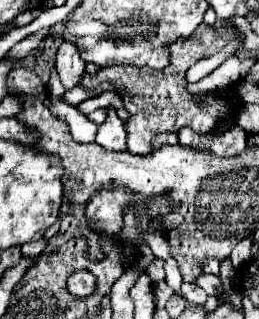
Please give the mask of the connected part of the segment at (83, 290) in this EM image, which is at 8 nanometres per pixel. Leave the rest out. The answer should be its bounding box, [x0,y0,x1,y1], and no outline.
[67,271,97,297]

